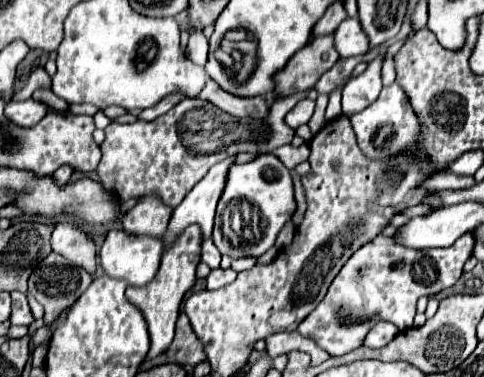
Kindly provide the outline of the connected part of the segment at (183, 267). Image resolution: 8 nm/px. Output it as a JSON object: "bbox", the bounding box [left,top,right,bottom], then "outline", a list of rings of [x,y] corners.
{"bbox":[126,224,202,358],"outline":[[[190,224],[172,244],[174,246],[170,246],[162,254],[160,268],[158,268],[158,272],[156,272],[152,282],[148,282],[146,286],[140,286],[140,288],[138,286],[128,286],[126,288],[126,298],[142,310],[142,314],[144,314],[144,318],[148,322],[150,340],[152,340],[148,358],[164,352],[168,348],[168,344],[172,342],[172,338],[174,338],[174,324],[176,324],[176,318],[180,314],[182,298],[196,284],[196,266],[200,264],[200,252],[202,252],[202,232],[200,232],[200,226],[198,224]]]}

